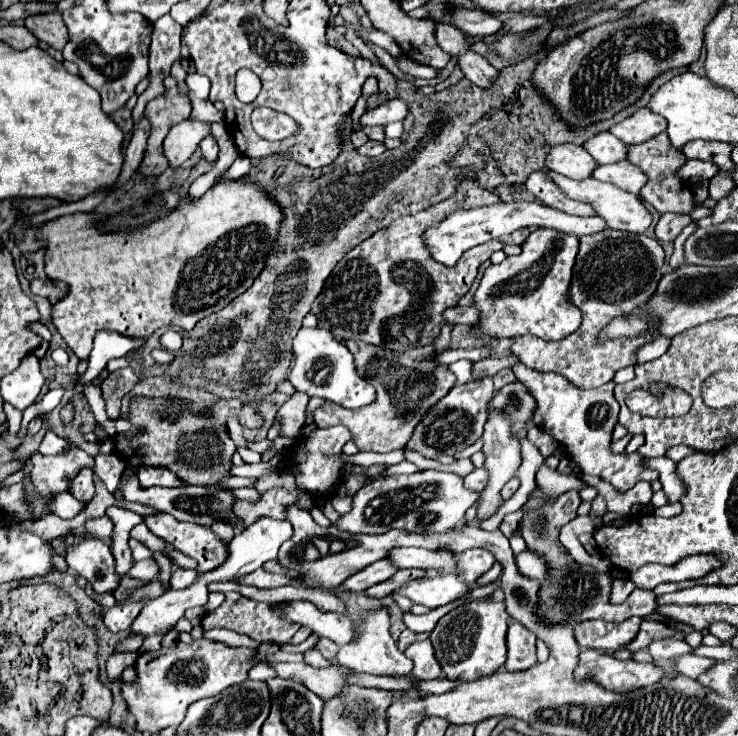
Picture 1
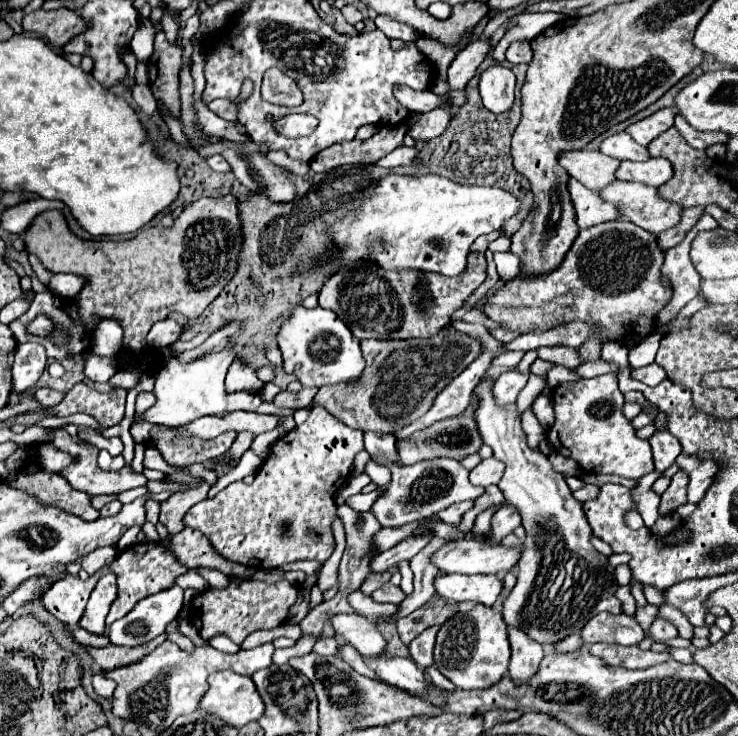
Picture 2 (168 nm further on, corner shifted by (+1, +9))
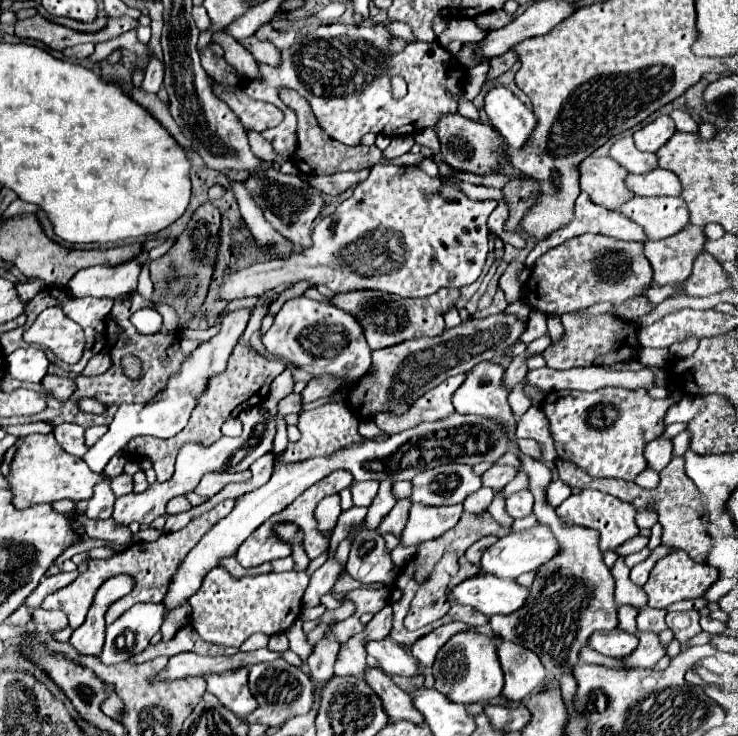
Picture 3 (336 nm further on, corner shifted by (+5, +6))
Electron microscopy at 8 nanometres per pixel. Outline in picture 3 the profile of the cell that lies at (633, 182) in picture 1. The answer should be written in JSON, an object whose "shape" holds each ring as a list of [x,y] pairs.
{"shape":[[[656,168],[646,174],[630,174],[626,184],[638,196],[680,196],[682,192],[676,174],[664,168]]]}

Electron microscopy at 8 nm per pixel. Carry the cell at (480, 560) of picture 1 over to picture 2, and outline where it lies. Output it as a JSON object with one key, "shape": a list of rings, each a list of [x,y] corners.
{"shape":[[[508,505],[504,509],[498,509],[496,515],[492,517],[492,527],[486,535],[488,543],[500,543],[506,535],[510,535],[516,527],[520,525],[520,515],[516,511],[516,507]]]}

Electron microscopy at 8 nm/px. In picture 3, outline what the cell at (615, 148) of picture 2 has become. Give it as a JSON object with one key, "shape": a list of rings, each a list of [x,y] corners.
{"shape":[[[632,136],[618,138],[610,148],[610,156],[632,174],[644,174],[648,170],[658,168],[658,156],[652,152],[638,150],[634,146]]]}

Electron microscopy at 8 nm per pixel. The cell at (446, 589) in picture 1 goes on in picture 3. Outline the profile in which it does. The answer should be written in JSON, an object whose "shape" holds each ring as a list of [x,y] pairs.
{"shape":[[[478,574],[476,578],[458,584],[452,590],[452,596],[460,604],[468,604],[486,616],[494,616],[520,610],[528,598],[528,588],[520,586],[516,580]]]}

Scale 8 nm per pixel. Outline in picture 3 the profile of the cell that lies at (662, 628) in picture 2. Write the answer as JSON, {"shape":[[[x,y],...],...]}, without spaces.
{"shape":[[[644,606],[644,608],[638,608],[636,622],[642,632],[656,632],[658,634],[658,632],[666,630],[664,616],[666,616],[666,610],[656,610],[656,608]]]}

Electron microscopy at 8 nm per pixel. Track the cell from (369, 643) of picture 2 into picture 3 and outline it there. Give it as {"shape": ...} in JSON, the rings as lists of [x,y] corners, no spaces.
{"shape":[[[392,638],[368,642],[366,652],[380,662],[380,668],[386,674],[400,674],[406,678],[426,674],[420,662],[416,662],[416,658],[404,646],[400,646],[398,642],[392,642]]]}

